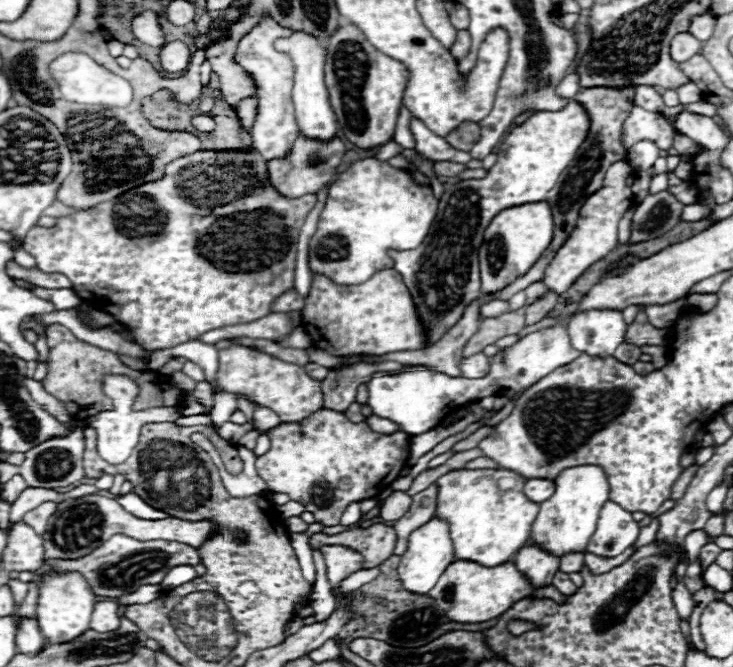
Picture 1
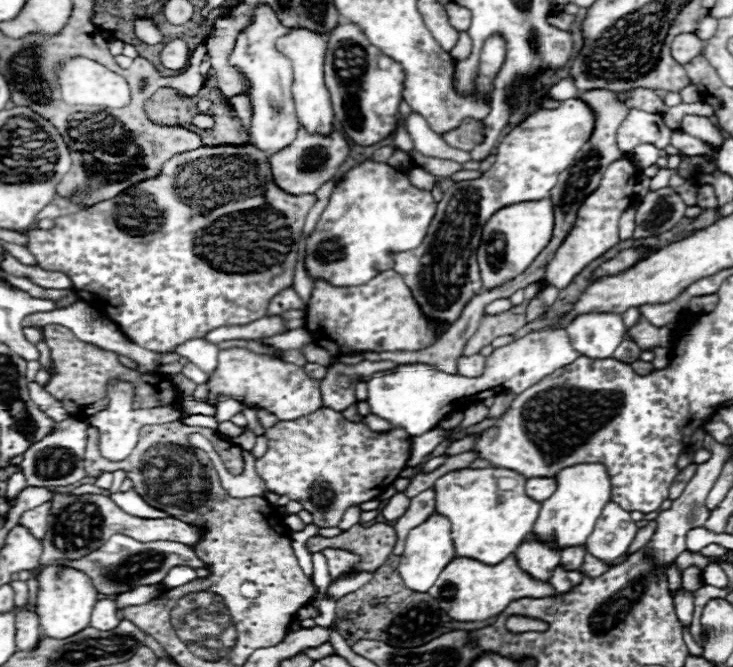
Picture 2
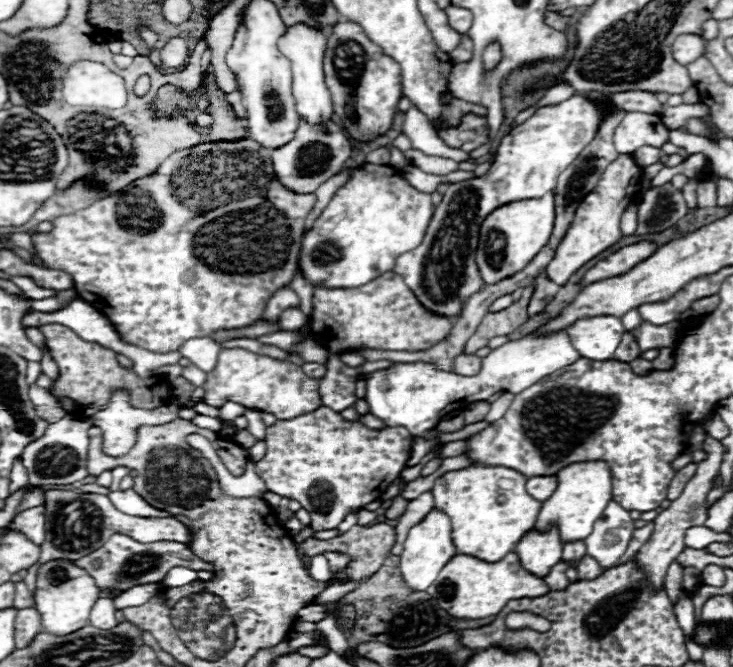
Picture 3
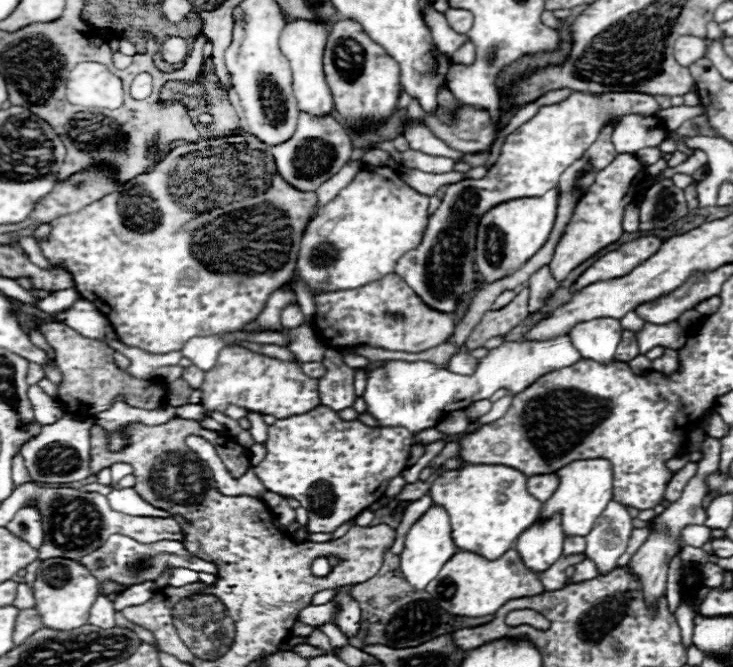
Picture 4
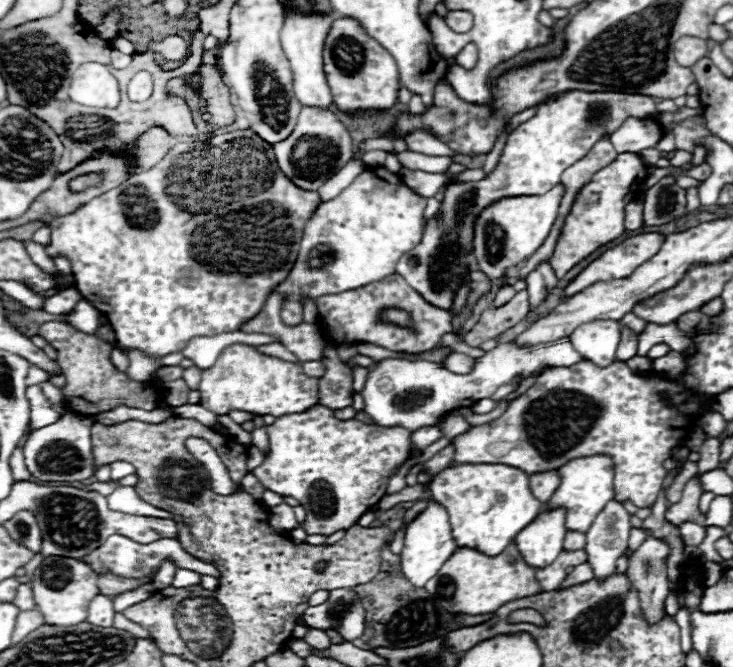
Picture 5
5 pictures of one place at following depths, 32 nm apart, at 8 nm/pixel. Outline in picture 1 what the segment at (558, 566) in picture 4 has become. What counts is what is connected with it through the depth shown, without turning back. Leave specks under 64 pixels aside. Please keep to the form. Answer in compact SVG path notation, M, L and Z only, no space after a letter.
M556 572L556 576L554 576L554 580L552 580L552 584L562 592L562 594L566 594L566 596L570 596L570 594L576 594L576 586L572 584L572 580L564 574L564 572Z

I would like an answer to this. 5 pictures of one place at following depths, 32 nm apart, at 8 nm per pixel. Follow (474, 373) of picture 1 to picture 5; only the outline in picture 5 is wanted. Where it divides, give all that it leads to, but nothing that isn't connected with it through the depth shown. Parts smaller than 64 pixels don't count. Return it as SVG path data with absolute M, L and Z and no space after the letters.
M454 352L446 358L444 368L450 370L450 372L456 372L456 374L468 374L468 372L472 372L474 364L476 364L474 358L470 358L466 354L460 354L460 352Z

